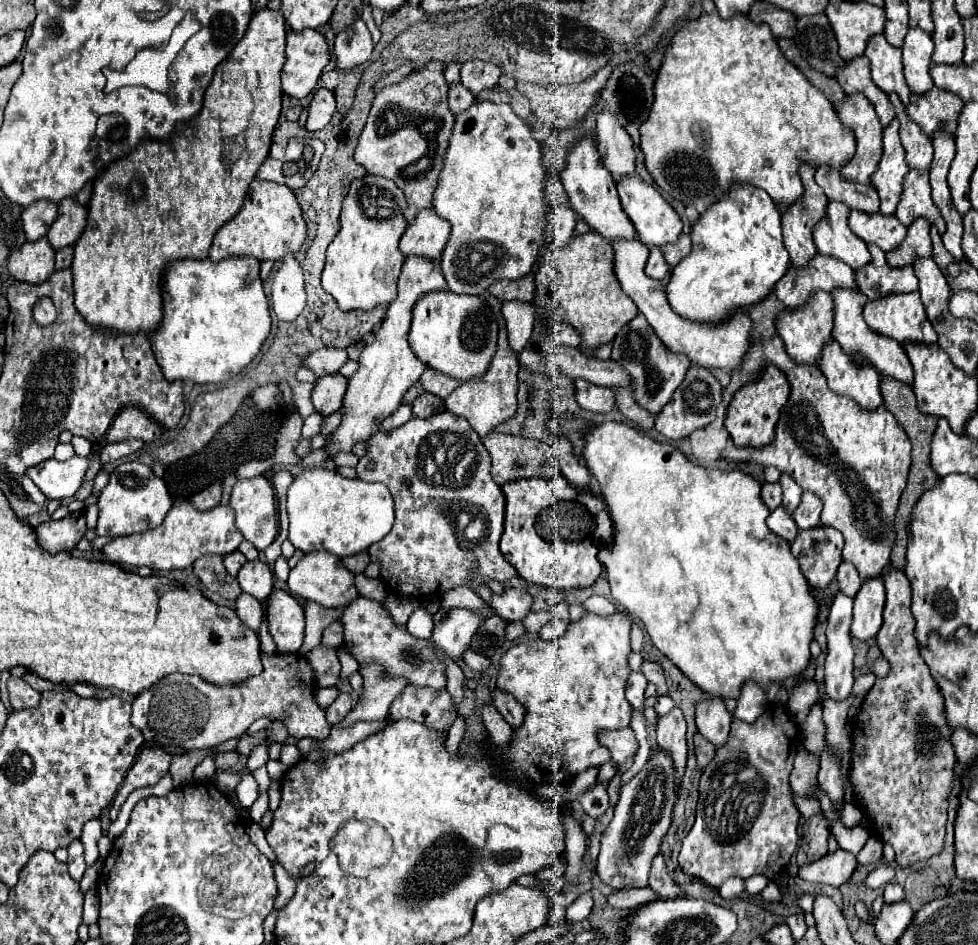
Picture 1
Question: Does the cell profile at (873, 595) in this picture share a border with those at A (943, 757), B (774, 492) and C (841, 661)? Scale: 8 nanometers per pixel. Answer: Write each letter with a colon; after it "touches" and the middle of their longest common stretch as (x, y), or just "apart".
A: touches (883, 606)
B: apart
C: touches (852, 618)

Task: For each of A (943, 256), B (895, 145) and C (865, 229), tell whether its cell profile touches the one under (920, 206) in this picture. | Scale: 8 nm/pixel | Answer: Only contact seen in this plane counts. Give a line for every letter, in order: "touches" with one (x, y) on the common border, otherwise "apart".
A: touches (936, 228)
B: touches (900, 191)
C: touches (899, 220)

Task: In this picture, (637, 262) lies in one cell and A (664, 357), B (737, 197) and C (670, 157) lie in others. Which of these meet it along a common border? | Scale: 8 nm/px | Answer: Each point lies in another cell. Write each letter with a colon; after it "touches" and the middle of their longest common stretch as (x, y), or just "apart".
A: touches (663, 341)
B: touches (694, 319)
C: apart

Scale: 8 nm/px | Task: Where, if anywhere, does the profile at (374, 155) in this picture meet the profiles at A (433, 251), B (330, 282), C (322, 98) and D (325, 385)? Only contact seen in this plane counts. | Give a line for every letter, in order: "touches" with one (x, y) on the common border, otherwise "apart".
A: touches (419, 210)
B: touches (397, 187)
C: apart
D: apart

